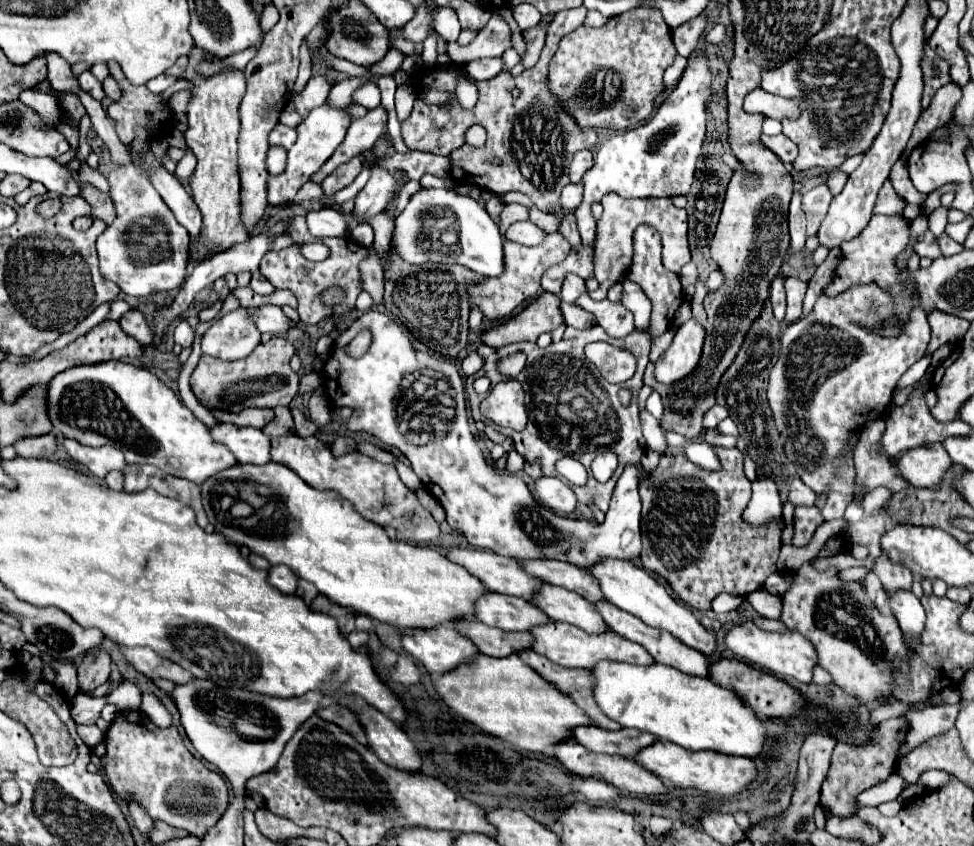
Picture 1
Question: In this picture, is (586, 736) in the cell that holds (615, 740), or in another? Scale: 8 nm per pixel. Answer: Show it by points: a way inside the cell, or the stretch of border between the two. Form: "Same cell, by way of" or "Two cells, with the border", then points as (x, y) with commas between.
Same cell, by way of (609, 738)

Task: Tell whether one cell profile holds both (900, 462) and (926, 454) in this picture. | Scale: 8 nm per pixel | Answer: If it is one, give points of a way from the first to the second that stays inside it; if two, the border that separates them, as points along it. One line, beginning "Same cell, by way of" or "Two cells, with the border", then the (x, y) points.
Same cell, by way of (904, 463)

